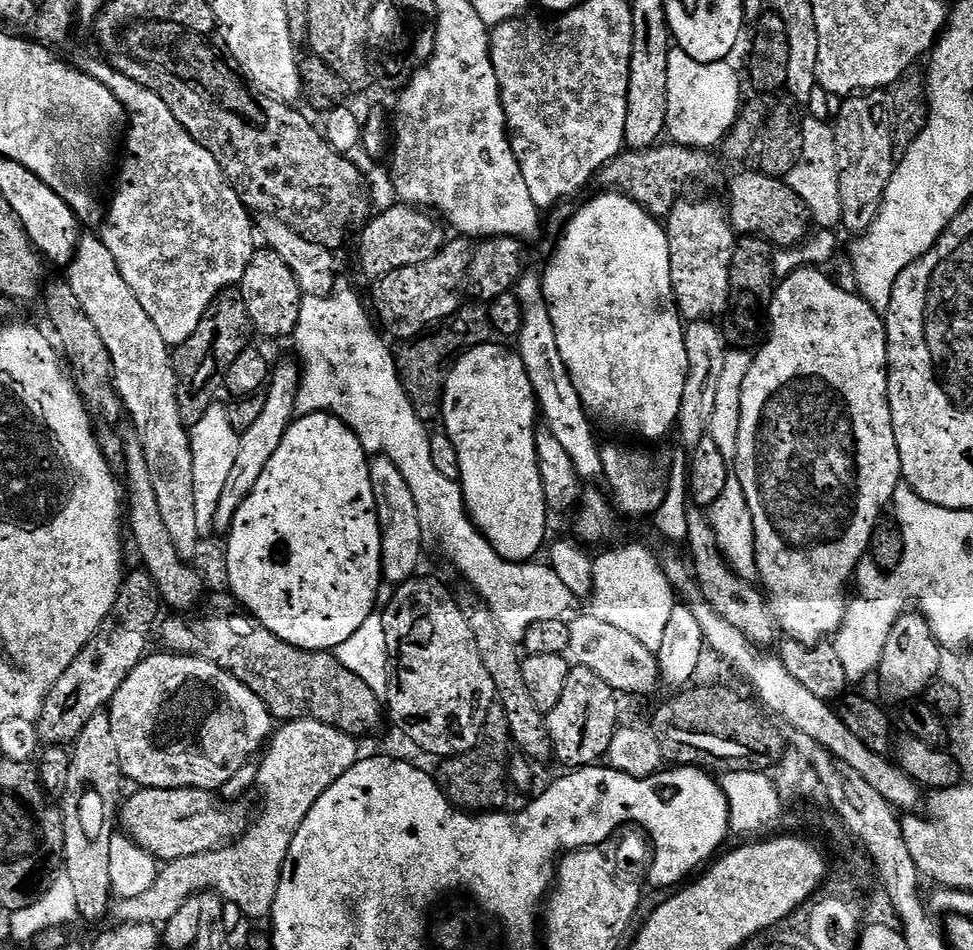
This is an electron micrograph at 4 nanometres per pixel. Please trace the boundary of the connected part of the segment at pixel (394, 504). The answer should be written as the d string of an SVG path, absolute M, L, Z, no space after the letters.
M376 454L370 460L370 486L374 489L374 502L380 523L380 575L382 580L399 586L413 579L420 568L420 555L424 552L426 533L418 522L418 505L414 502L414 494L410 494L410 486L406 486L406 478L402 478L402 470L390 462L390 458Z

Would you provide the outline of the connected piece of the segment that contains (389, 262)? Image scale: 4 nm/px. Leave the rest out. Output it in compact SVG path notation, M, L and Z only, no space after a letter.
M403 202L397 205L397 208L386 209L381 216L373 215L363 225L361 232L364 233L360 236L360 268L371 278L385 276L406 266L418 266L443 250L446 243L446 228L439 219L415 206Z

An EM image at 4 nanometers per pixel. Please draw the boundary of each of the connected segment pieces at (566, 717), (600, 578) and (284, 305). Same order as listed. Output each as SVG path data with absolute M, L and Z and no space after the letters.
M579 666L569 667L566 678L566 690L562 690L562 698L554 710L546 713L548 733L552 743L555 759L561 760L572 770L596 766L607 757L610 750L610 738L614 738L617 728L621 727L620 704L618 693L594 670L586 670Z
M628 544L625 548L611 548L612 547L609 547L607 550L604 550L609 550L609 552L602 553L600 557L597 555L592 566L592 594L590 597L590 603L592 603L592 608L590 608L591 615L602 618L602 622L610 622L610 626L618 626L618 630L626 630L626 634L632 635L633 638L638 638L638 642L642 642L642 646L646 646L651 652L657 653L659 647L662 646L662 638L666 635L666 626L670 626L670 614L674 610L674 606L678 603L677 593L666 578L661 561L659 559L656 561L656 556L650 549L643 548L640 544Z
M261 247L250 258L250 266L246 266L246 274L242 274L238 291L246 302L246 314L250 314L253 329L264 336L292 336L298 326L298 314L302 293L298 286L298 278L290 274L290 266L278 258L274 249Z

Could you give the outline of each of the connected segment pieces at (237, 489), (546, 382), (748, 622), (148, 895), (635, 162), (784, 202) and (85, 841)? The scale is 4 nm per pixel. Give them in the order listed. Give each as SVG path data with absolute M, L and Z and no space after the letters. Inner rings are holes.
M295 359L284 360L280 365L273 367L270 379L266 385L264 397L266 406L262 406L262 414L250 426L250 430L240 433L240 445L238 446L238 458L234 458L234 467L230 470L230 478L226 478L226 487L222 489L222 498L218 498L218 510L210 517L210 524L216 532L227 534L232 528L234 514L238 514L238 506L254 490L258 478L262 478L262 470L270 463L270 457L278 450L282 438L288 427L292 425L296 410L296 392L300 389L302 368ZM293 360L293 361L292 361Z
M525 270L514 291L522 306L522 330L515 337L514 344L526 366L542 422L547 425L550 434L558 438L558 442L570 456L570 462L574 462L574 470L580 475L581 481L603 481L604 467L600 453L602 444L601 441L596 441L596 436L592 433L593 421L582 406L582 398L578 398L578 390L574 390L568 367L562 362L562 354L558 351L558 334L554 334L554 322L550 318L548 299L544 297L541 273Z
M692 508L688 511L686 547L689 548L692 556L692 560L690 559L692 573L703 600L712 606L712 610L722 620L735 626L757 648L771 649L776 640L776 637L774 638L776 627L771 613L768 611L767 599L755 583L741 579L725 562L724 556L718 550L713 527L710 526L707 515L701 509Z
M289 720L281 723L273 731L262 755L259 757L258 778L255 787L260 788L260 817L255 817L254 822L249 823L248 831L239 840L225 844L224 847L214 852L194 854L190 858L178 858L167 861L157 871L154 886L138 894L138 898L117 899L114 904L114 916L122 924L155 924L163 926L178 914L178 910L201 892L217 892L241 917L249 916L252 920L260 920L271 917L274 898L278 894L278 882L282 878L282 866L286 862L286 854L290 854L290 842L294 842L294 834L302 826L306 814L314 810L314 802L355 766L361 759L362 752L358 745L357 737L348 736L342 730L334 726L326 726L326 722L317 720Z
M671 142L661 143L654 148L625 150L610 161L598 177L601 189L620 193L642 206L657 218L666 218L672 213L676 201L681 199L684 183L704 176L712 168L707 151L695 151Z
M759 170L740 172L729 182L726 211L733 232L758 236L777 249L795 248L810 235L810 215L806 202L788 188L783 179L765 176Z
M101 710L94 714L94 718L90 718L90 722L86 722L82 734L78 734L70 751L70 774L66 781L66 790L58 800L64 827L62 874L70 878L74 889L77 917L81 921L100 920L107 912L109 915L114 904L110 886L110 838L118 834L118 817L122 803L120 783L125 783L126 780L118 762L114 730L110 730L107 711Z

